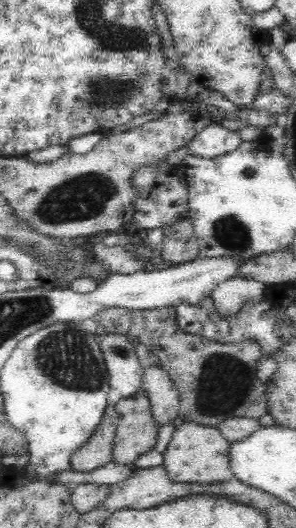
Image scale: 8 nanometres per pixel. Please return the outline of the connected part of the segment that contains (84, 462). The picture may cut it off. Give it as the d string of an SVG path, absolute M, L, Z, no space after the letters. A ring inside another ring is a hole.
M106 401L105 409L93 428L93 433L72 453L71 469L85 471L109 462L108 457L115 437L117 420L116 404L113 401Z

